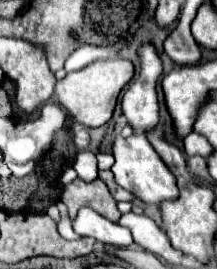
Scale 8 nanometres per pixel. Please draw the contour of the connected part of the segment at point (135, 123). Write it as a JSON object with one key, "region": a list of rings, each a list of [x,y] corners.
{"region":[[[144,44],[138,54],[142,60],[142,70],[122,96],[122,114],[126,116],[128,126],[136,132],[150,132],[158,124],[156,80],[162,74],[162,62],[152,44]]]}

